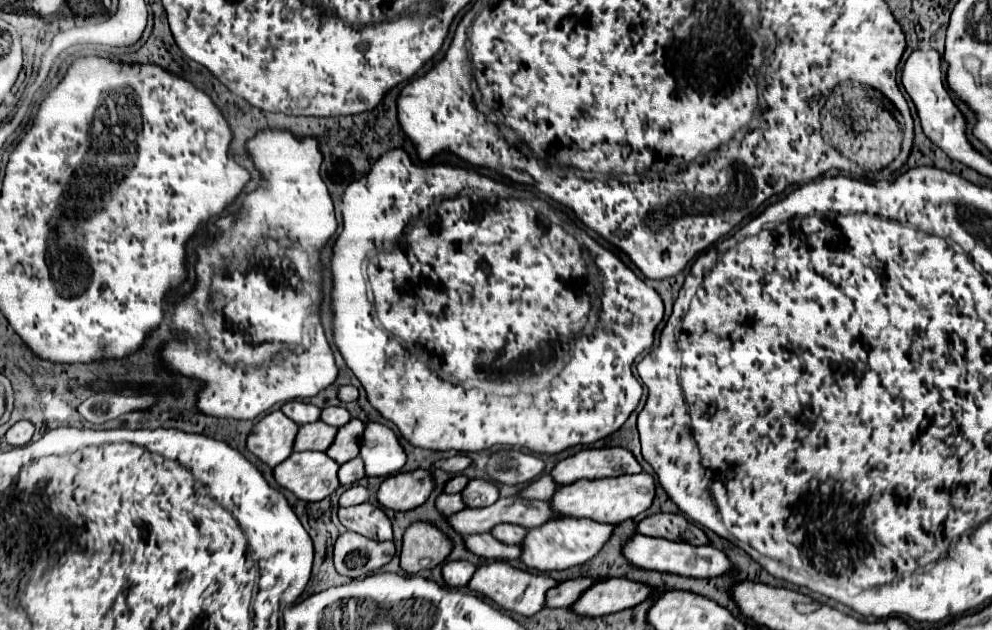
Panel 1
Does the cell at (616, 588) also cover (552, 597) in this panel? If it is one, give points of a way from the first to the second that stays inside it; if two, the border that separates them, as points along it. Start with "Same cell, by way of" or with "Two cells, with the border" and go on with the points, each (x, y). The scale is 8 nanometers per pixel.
Two cells, with the border (570, 608), (574, 606), (574, 603), (578, 601), (582, 593), (585, 593), (592, 585), (604, 579)

